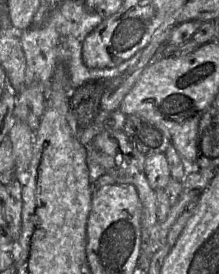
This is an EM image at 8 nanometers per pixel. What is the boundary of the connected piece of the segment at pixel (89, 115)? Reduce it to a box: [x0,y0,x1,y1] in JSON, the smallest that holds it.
[70,81,105,130]

